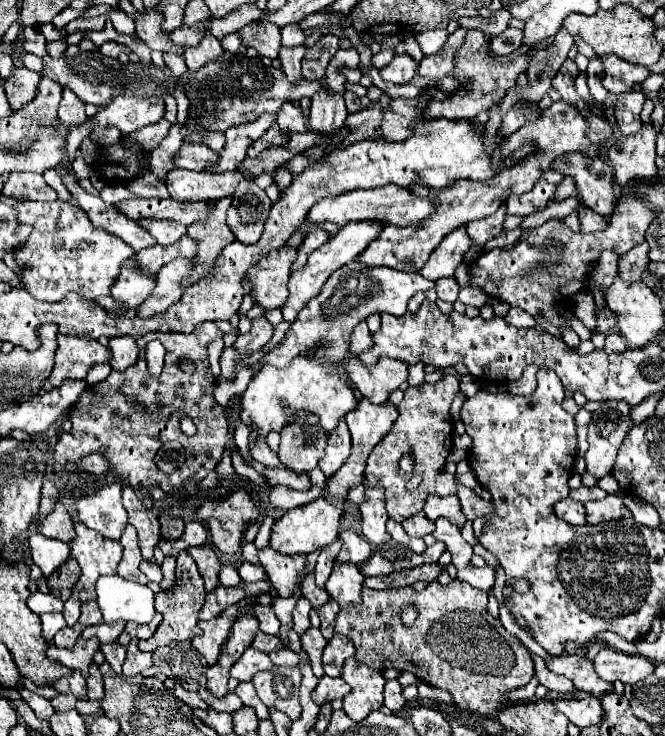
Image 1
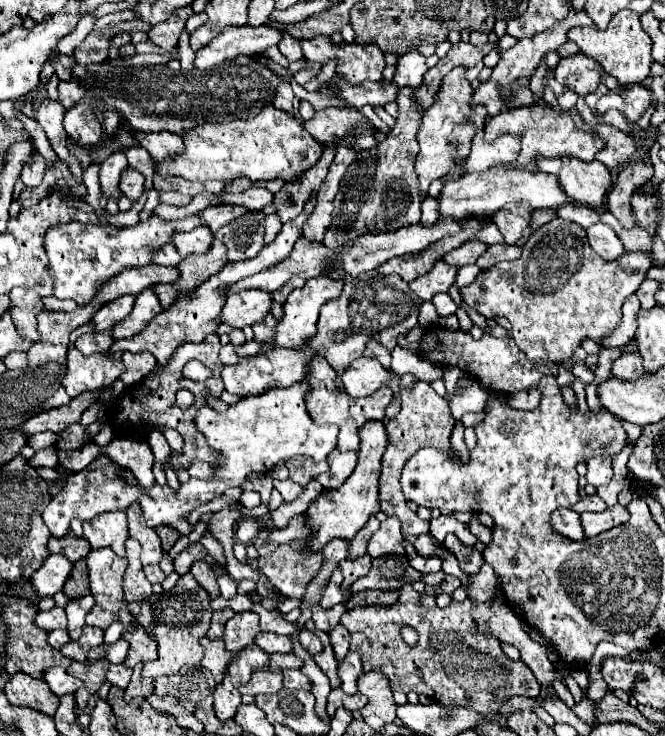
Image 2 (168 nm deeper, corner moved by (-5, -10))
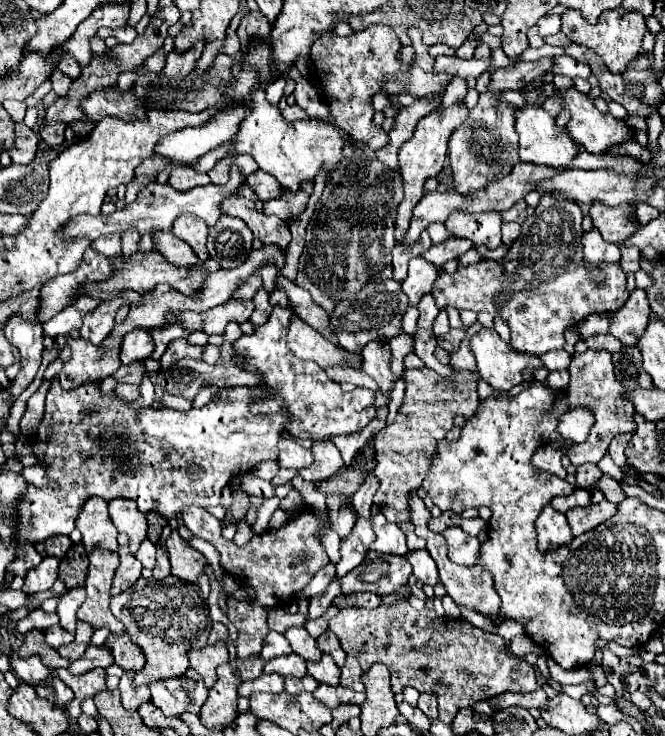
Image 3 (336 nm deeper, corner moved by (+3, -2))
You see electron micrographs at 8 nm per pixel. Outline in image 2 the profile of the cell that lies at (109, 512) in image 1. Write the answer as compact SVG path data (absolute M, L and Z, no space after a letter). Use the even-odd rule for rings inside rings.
M126 511L102 513L92 521L84 523L84 537L92 549L110 547L118 557L124 557L124 543L128 539Z

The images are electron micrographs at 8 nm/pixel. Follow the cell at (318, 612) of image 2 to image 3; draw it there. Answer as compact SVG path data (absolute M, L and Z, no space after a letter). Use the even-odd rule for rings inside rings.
M332 605L332 607L330 607L330 609L328 609L328 611L326 611L326 613L320 617L320 619L306 621L306 625L304 625L304 627L308 629L308 633L310 633L314 639L318 639L320 635L324 635L324 633L328 631L328 621L330 621L330 619L332 619L332 617L334 617L338 611L340 611L340 609Z

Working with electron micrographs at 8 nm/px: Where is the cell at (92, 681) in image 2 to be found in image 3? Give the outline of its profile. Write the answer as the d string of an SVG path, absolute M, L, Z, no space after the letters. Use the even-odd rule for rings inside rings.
M66 669L56 671L58 677L74 691L74 701L66 703L66 711L72 719L78 719L78 715L82 713L80 705L84 699L94 697L98 691L106 689L106 673L104 669L96 669L96 671L88 671L84 675L72 675Z

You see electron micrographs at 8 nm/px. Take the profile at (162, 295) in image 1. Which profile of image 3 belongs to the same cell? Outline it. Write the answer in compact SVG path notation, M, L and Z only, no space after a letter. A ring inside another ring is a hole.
M120 291L120 297L116 297L112 301L102 301L94 311L86 313L82 327L80 327L82 339L86 339L94 345L100 345L114 329L114 315L122 301L128 301L128 303L140 301L140 295L136 291Z

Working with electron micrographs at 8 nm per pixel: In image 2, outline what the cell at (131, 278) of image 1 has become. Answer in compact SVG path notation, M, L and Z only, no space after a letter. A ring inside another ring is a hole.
M122 295L110 303L106 303L94 317L92 321L96 323L96 331L104 331L104 329L110 329L112 325L120 323L120 319L124 319L132 307L134 307L134 299L132 295Z

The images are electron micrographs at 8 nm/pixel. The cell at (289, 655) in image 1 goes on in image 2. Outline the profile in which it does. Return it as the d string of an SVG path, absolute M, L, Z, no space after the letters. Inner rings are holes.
M284 669L282 675L284 675L284 687L290 687L290 689L306 689L306 691L310 689L308 677L300 669Z

